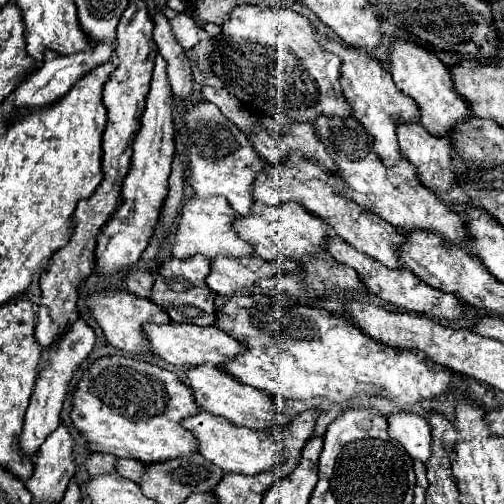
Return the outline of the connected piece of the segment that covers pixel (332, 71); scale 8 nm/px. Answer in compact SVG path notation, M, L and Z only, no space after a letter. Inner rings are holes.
M252 5L232 9L228 23L222 25L222 35L216 39L216 47L210 53L210 61L212 73L222 79L224 89L238 97L254 115L284 113L296 121L314 123L318 115L348 117L352 113L352 107L340 91L340 59L324 51L316 41L316 29L308 19L290 9L260 9Z

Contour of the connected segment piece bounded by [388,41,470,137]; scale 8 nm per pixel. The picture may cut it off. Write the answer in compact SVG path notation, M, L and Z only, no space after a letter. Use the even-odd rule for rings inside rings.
M396 41L388 49L388 69L394 77L396 87L418 103L420 123L424 125L424 129L428 133L448 137L450 129L456 123L462 123L468 119L470 111L468 111L466 101L456 93L446 65L432 51L428 51L416 43L410 43L410 41Z

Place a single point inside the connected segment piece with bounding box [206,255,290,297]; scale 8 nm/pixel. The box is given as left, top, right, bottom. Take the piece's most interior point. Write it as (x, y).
(228, 277)

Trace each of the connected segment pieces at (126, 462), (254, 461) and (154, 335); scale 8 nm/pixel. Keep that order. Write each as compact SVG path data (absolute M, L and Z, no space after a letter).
M118 459L116 461L116 473L122 475L122 477L128 477L130 481L138 483L140 475L142 475L142 469L144 465L140 461L132 461L132 459Z
M200 411L194 417L182 419L184 429L192 431L194 437L198 439L198 453L208 459L210 463L216 463L224 473L242 473L242 475L256 475L262 473L278 463L280 455L280 445L264 431L260 429L248 429L248 427L238 427L230 423L228 419L220 415L212 415L208 411Z
M144 323L142 327L148 343L150 343L150 353L180 367L194 367L202 363L212 363L212 365L222 365L226 361L232 361L240 351L244 351L242 343L220 331L218 327L198 327L198 325L188 325L188 323Z

